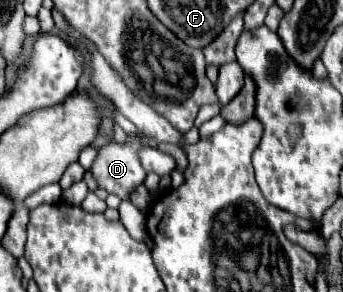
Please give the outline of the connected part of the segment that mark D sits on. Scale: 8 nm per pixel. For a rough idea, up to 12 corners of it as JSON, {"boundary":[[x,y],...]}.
{"boundary":[[138,140],[110,142],[92,166],[98,186],[120,200],[144,182]]}

